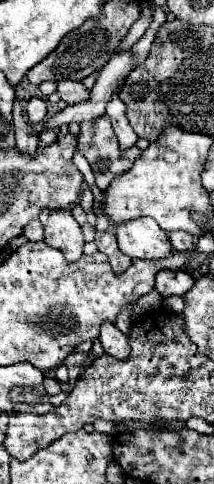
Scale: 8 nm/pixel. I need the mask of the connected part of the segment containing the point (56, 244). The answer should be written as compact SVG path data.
M53 211L49 213L49 221L45 223L45 239L47 245L59 249L69 263L79 261L83 255L83 233L79 223L73 219L69 211Z

